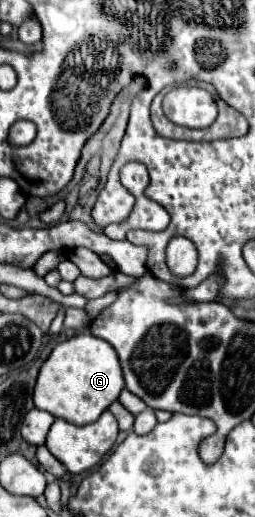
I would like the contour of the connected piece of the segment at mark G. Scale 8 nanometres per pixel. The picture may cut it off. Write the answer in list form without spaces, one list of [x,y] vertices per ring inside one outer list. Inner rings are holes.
[[[89,331],[79,333],[63,343],[57,343],[51,355],[43,361],[33,391],[37,409],[53,413],[53,417],[65,419],[73,425],[87,425],[99,419],[99,415],[115,401],[125,387],[117,353],[107,341],[93,337]]]

